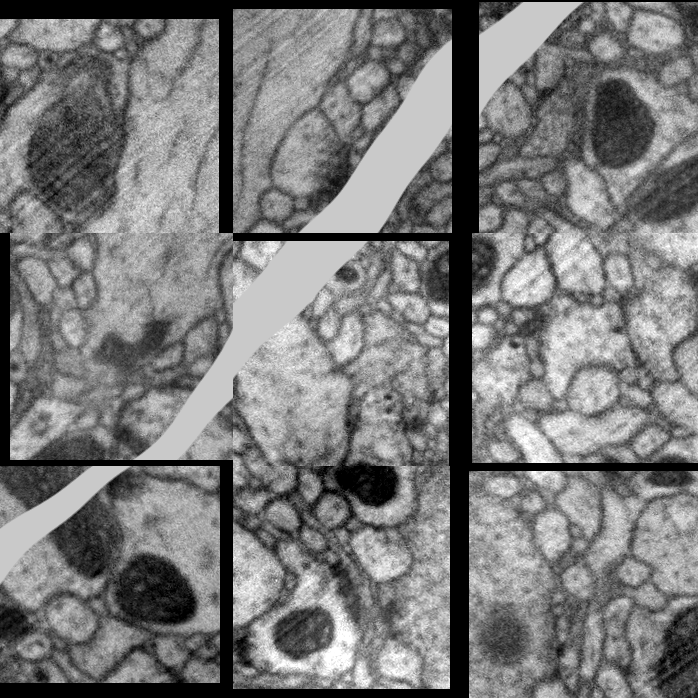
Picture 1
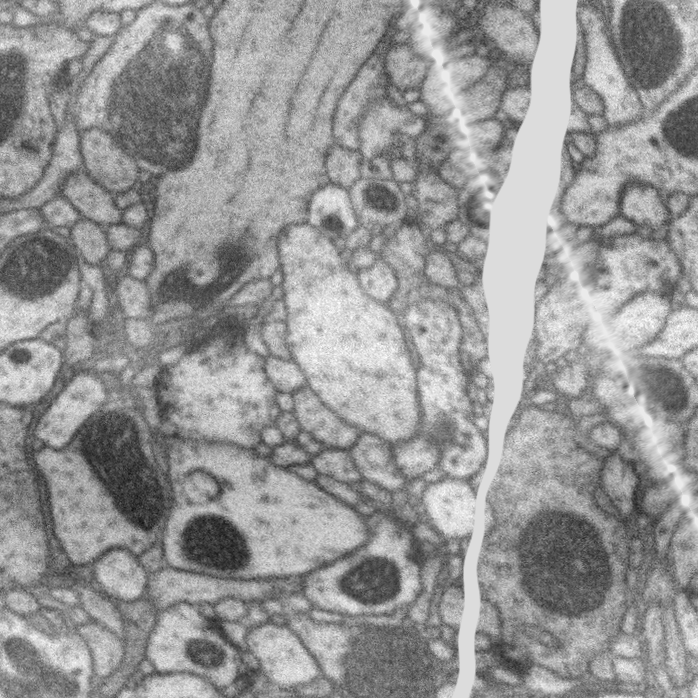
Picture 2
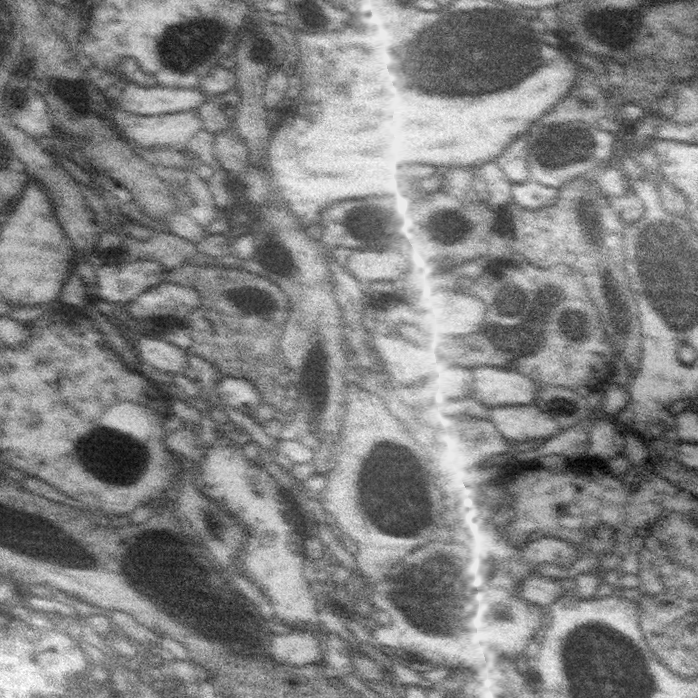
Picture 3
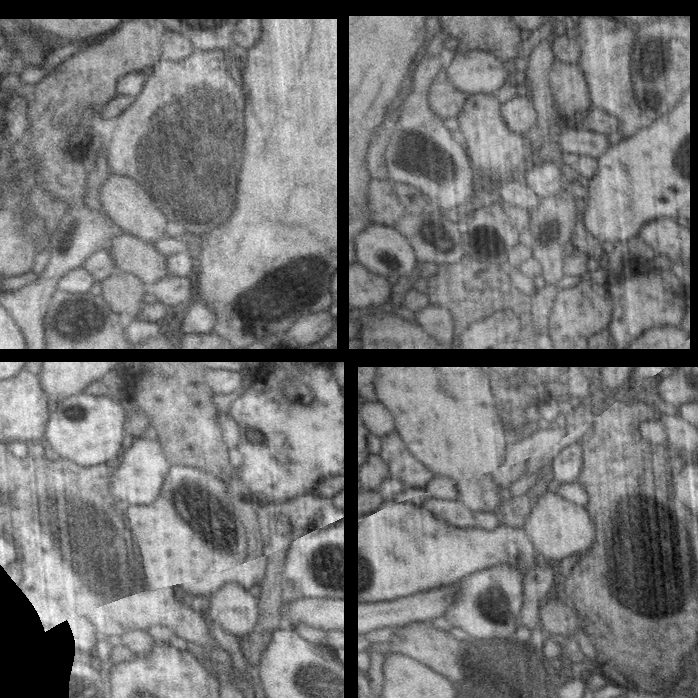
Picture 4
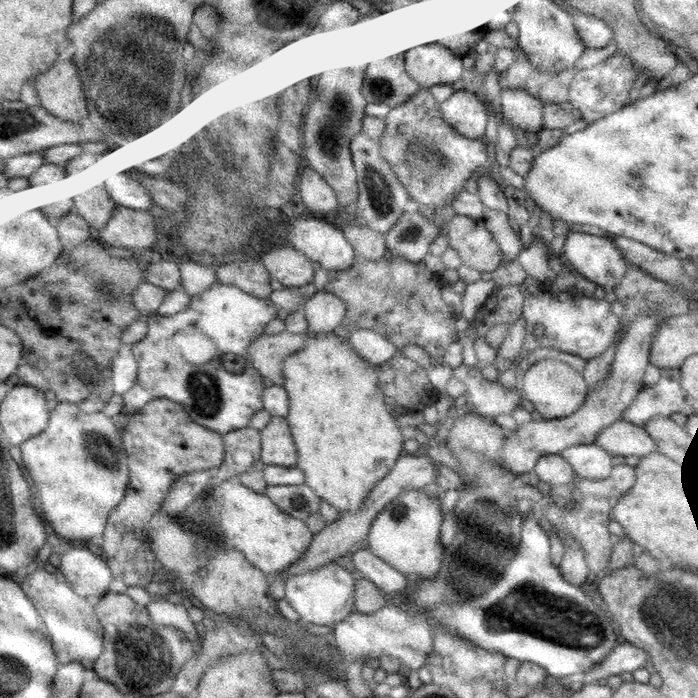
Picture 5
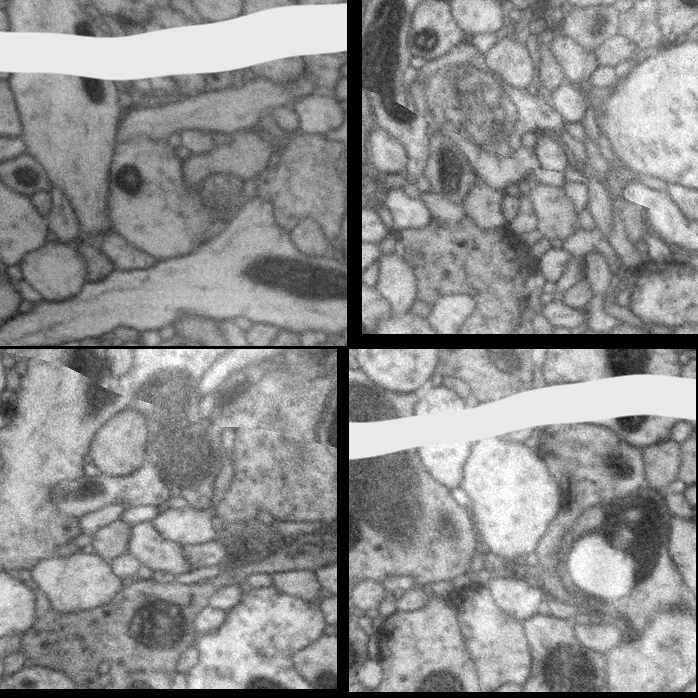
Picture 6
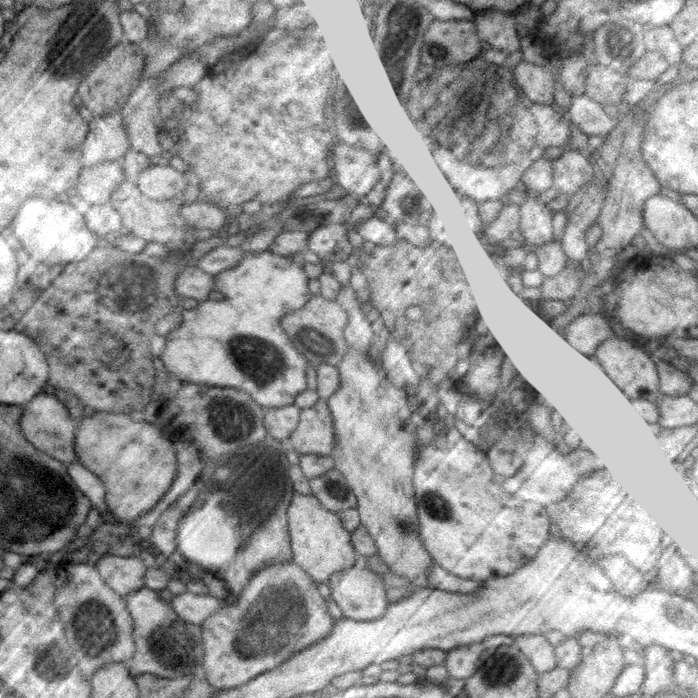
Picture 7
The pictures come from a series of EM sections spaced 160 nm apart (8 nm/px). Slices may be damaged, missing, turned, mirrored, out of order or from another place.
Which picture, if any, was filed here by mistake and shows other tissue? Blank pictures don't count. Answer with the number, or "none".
3

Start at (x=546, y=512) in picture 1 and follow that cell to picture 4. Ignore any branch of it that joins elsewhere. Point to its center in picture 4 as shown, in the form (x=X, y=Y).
(x=693, y=490)

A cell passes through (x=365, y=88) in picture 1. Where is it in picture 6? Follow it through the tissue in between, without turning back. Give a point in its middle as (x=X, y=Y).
(x=476, y=13)

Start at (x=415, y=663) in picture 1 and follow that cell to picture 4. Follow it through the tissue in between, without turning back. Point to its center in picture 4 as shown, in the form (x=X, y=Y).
(x=559, y=618)

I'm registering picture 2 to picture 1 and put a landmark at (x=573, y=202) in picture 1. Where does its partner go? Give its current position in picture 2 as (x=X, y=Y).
(x=614, y=121)

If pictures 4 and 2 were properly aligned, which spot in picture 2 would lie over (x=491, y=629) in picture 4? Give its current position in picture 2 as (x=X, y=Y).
(x=379, y=615)

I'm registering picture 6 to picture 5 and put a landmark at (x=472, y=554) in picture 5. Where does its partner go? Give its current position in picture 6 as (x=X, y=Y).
(x=201, y=214)

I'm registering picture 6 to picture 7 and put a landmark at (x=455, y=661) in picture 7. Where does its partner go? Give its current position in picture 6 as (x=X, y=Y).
(x=147, y=340)

